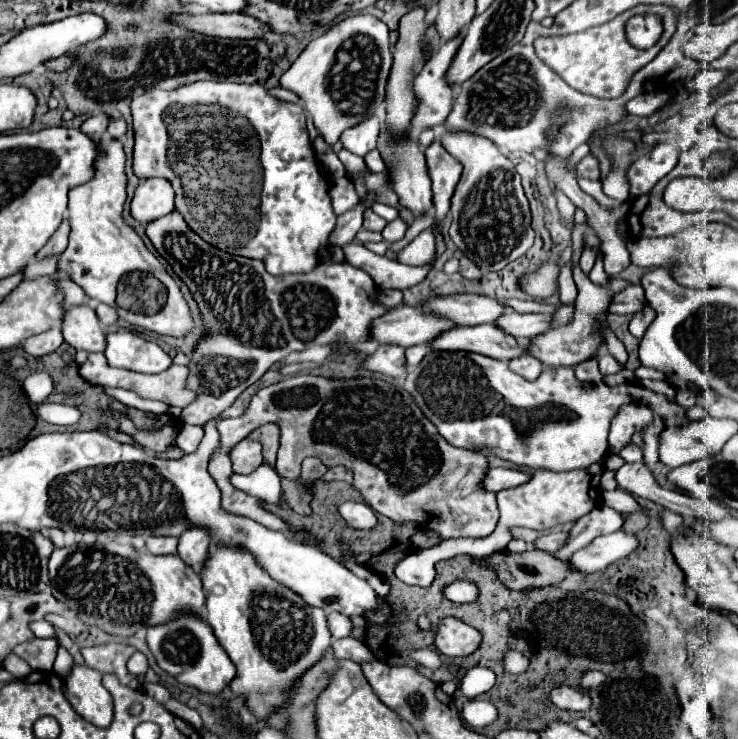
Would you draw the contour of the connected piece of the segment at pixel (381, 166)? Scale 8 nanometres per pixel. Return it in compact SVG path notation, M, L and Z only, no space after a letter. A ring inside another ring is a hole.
M373 150L373 152L365 154L363 160L365 160L365 164L367 164L367 168L369 168L371 172L385 172L385 162L381 160L379 150Z

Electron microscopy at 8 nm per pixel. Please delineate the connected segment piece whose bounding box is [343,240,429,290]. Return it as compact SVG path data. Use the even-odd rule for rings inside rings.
M357 240L343 246L343 252L345 252L345 262L351 262L355 268L365 270L381 290L413 288L419 282L423 282L423 278L429 272L429 266L403 268L401 262L373 254L363 244L357 244Z

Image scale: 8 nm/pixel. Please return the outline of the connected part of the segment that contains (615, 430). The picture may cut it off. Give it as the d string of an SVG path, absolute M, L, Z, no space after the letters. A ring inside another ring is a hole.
M627 406L627 410L621 410L621 414L611 424L609 434L609 446L611 452L619 452L627 446L635 432L641 432L641 436L647 432L647 428L653 424L653 412L645 406Z

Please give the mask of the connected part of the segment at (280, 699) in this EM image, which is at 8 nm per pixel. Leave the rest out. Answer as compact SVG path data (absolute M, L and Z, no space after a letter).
M211 548L209 560L201 568L201 576L203 588L207 592L205 620L237 668L237 676L229 688L233 694L245 698L249 712L259 722L267 722L273 714L287 710L293 704L293 692L299 686L301 676L313 668L329 650L331 632L327 628L325 612L321 608L309 608L295 592L277 584L243 548Z

